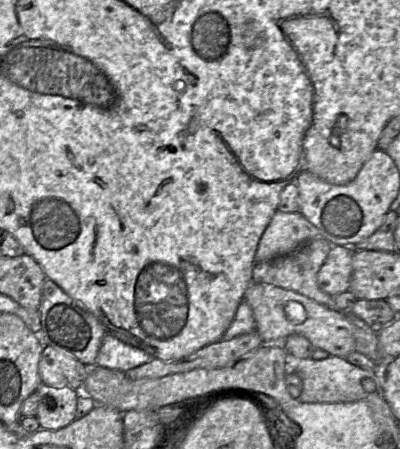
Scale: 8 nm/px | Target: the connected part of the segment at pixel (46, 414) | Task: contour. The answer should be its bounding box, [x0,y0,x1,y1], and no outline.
[34,383,82,430]

